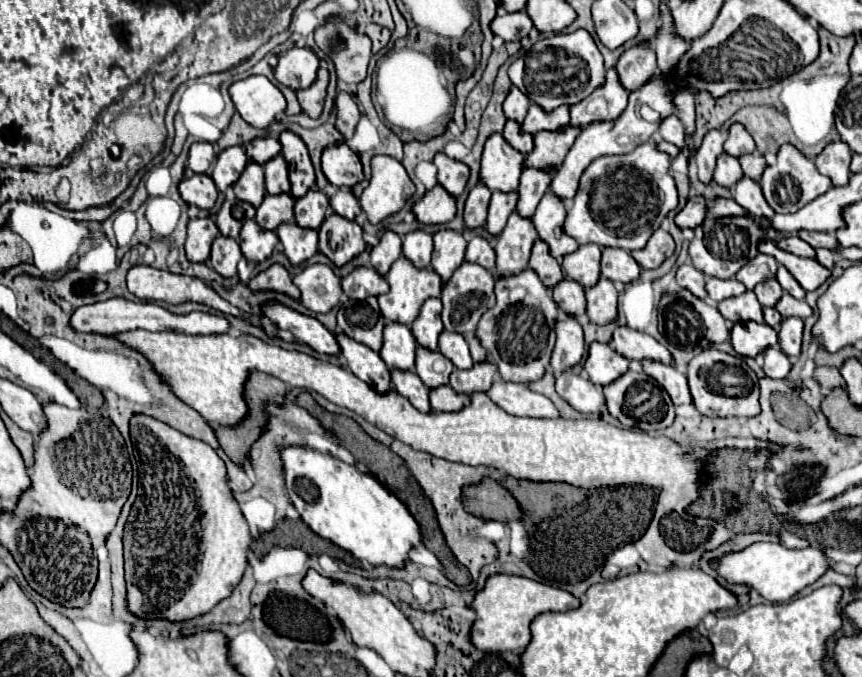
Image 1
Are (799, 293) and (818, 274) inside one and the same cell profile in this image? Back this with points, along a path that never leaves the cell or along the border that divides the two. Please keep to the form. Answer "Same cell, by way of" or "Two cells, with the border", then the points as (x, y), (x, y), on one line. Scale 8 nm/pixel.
Two cells, with the border (778, 265), (783, 264), (806, 292)

